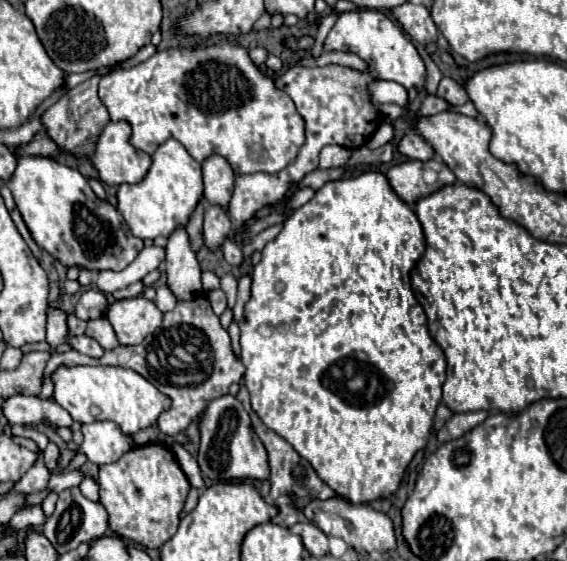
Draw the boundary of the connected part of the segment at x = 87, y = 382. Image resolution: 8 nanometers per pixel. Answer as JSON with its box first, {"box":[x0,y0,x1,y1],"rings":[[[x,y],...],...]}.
{"box":[54,366,170,436],"rings":[[[60,366],[54,374],[54,400],[82,424],[116,422],[122,434],[132,436],[144,428],[156,426],[158,416],[170,408],[168,396],[134,370],[114,366]]]}

